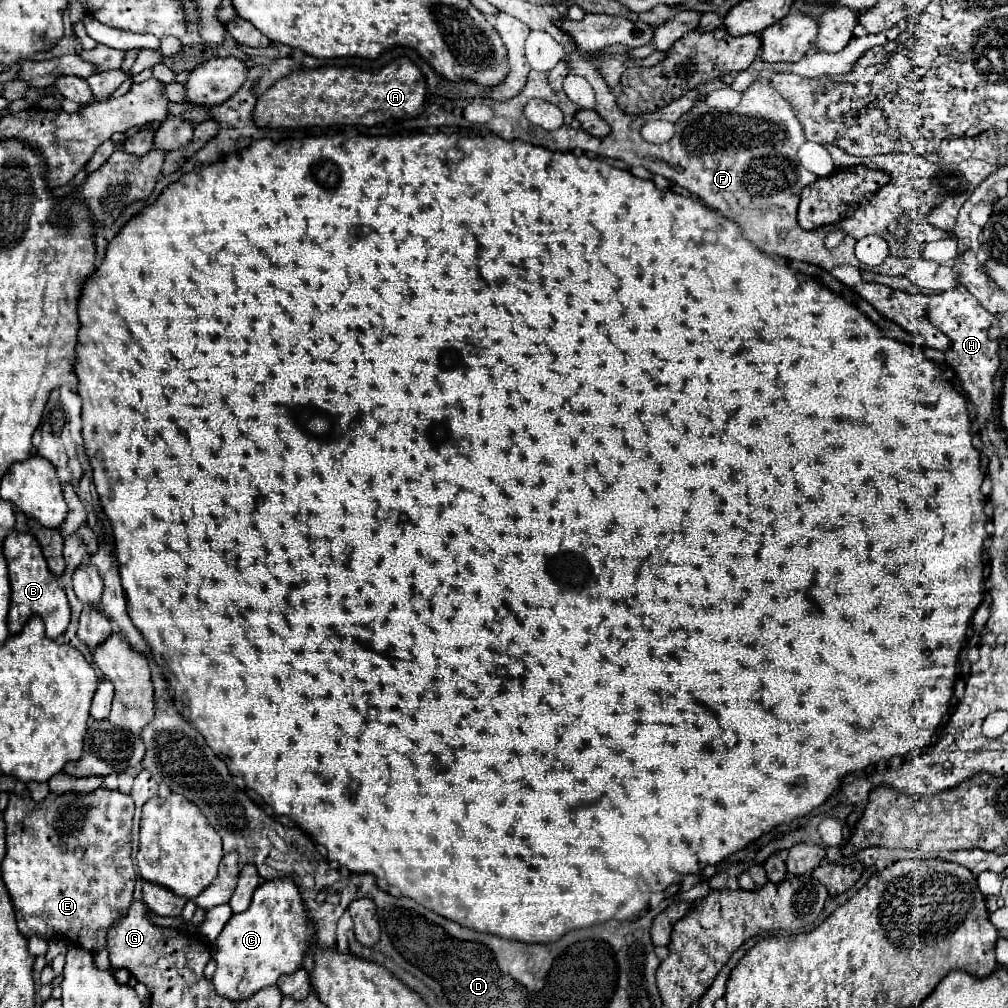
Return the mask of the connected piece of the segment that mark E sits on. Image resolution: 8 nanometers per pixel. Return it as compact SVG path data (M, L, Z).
M97 788L89 794L49 792L43 802L11 794L3 814L7 824L7 854L1 864L1 874L13 900L17 926L25 938L33 934L45 940L63 936L75 946L83 946L91 952L105 948L107 930L127 914L127 908L133 902L137 880L131 862L133 810L135 804L131 796L105 788Z

